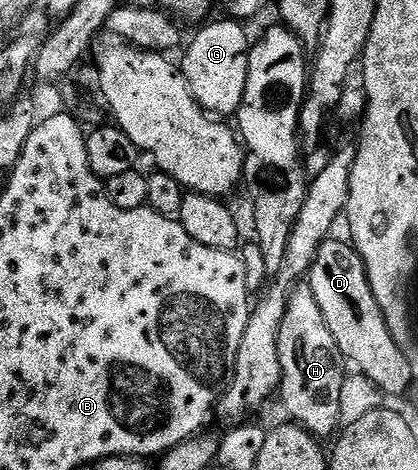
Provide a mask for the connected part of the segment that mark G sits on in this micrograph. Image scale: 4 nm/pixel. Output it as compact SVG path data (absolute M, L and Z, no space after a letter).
M223 17L219 23L207 22L194 37L190 44L187 42L186 56L180 62L180 70L186 79L188 89L192 93L202 110L214 117L226 117L222 115L237 116L240 109L240 101L244 97L244 85L248 81L248 57L252 46L252 39L246 36L246 31L241 22L229 17Z

